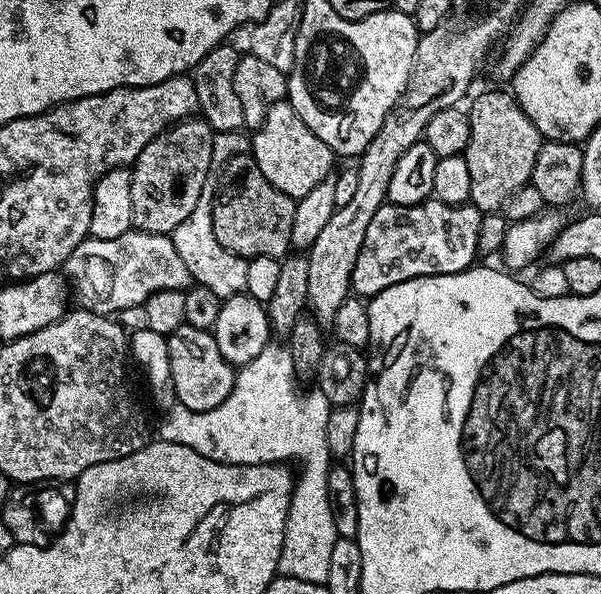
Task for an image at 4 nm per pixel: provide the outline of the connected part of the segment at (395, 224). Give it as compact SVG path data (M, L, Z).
M429 200L413 206L385 204L374 212L358 264L352 273L352 294L369 300L386 288L402 286L406 280L458 276L478 258L479 224L482 213L471 204L451 206Z

